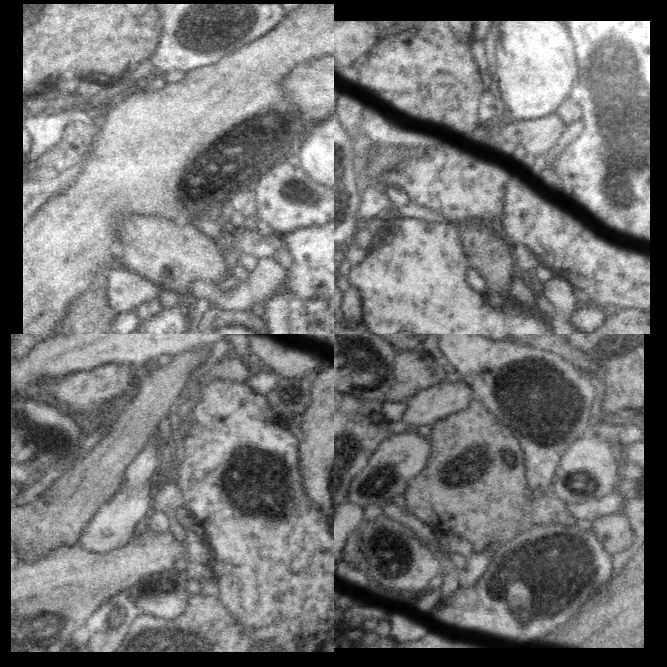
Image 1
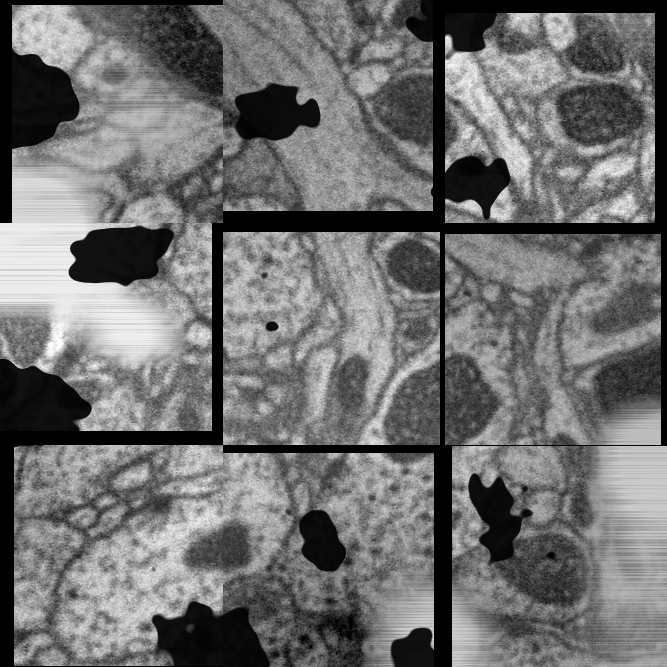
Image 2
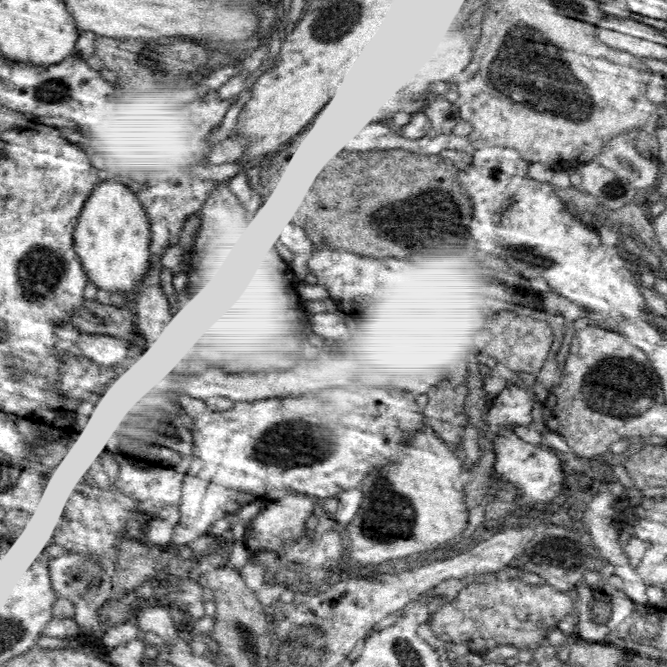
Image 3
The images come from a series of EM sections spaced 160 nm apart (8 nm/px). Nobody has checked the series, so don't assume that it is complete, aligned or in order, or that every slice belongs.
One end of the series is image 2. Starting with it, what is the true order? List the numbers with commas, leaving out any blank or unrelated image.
2, 1, 3

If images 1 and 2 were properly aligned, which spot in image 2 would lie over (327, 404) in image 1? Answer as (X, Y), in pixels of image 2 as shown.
(377, 335)

